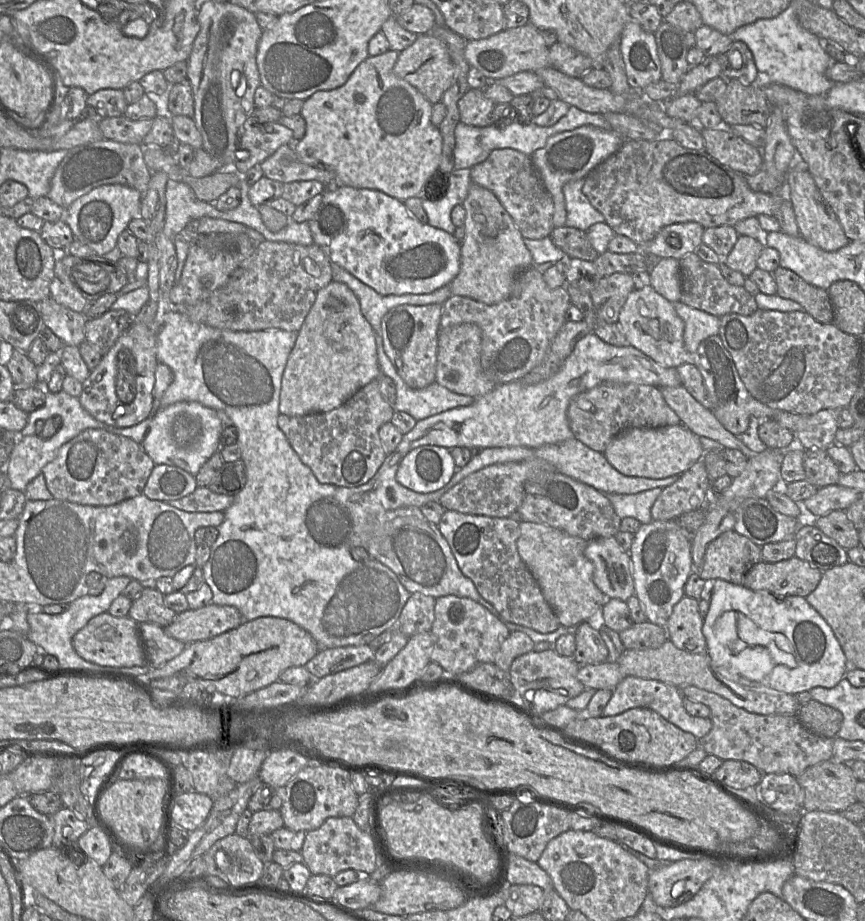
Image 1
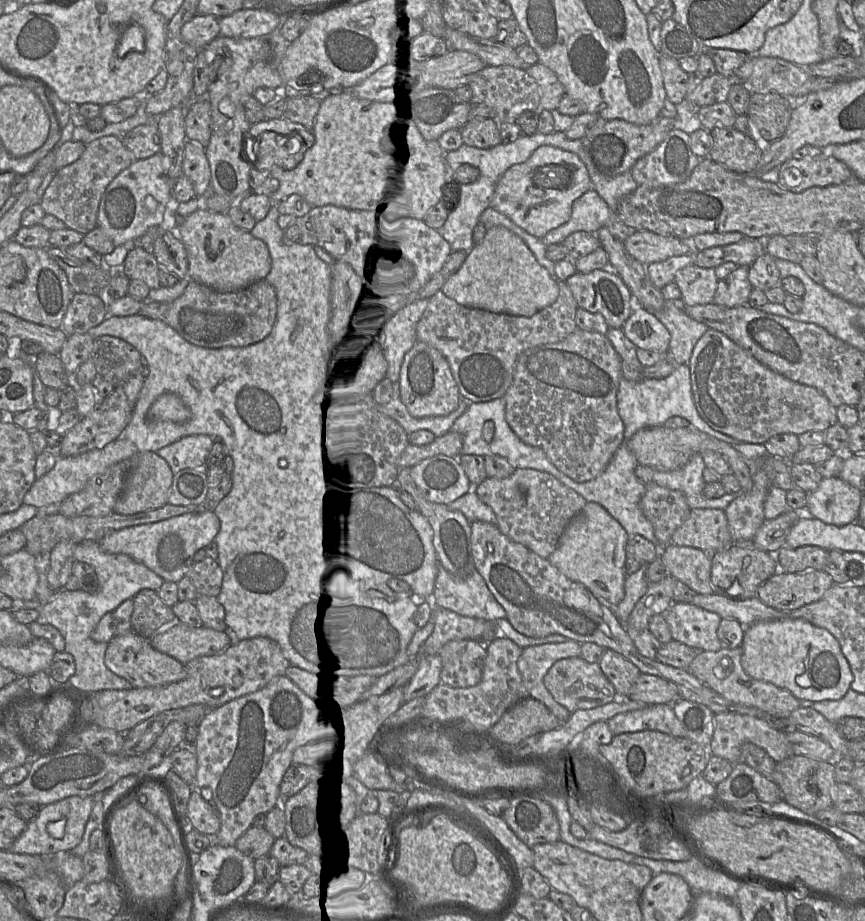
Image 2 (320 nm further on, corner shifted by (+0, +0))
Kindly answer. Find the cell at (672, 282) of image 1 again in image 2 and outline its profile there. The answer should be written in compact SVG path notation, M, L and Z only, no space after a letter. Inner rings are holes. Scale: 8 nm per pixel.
M695 265L678 270L673 280L681 291L681 302L687 306L712 303L718 281L714 268Z

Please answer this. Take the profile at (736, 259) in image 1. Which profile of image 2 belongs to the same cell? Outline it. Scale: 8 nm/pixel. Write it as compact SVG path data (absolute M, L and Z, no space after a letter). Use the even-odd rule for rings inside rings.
M738 266L727 277L718 281L713 302L725 307L746 305L753 287L748 279L750 266Z

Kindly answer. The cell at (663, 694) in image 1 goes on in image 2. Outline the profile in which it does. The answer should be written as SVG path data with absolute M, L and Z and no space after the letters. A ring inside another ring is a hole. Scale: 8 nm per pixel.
M671 704L646 705L638 710L619 713L607 723L614 736L627 732L653 730L673 737L684 737L684 729Z

